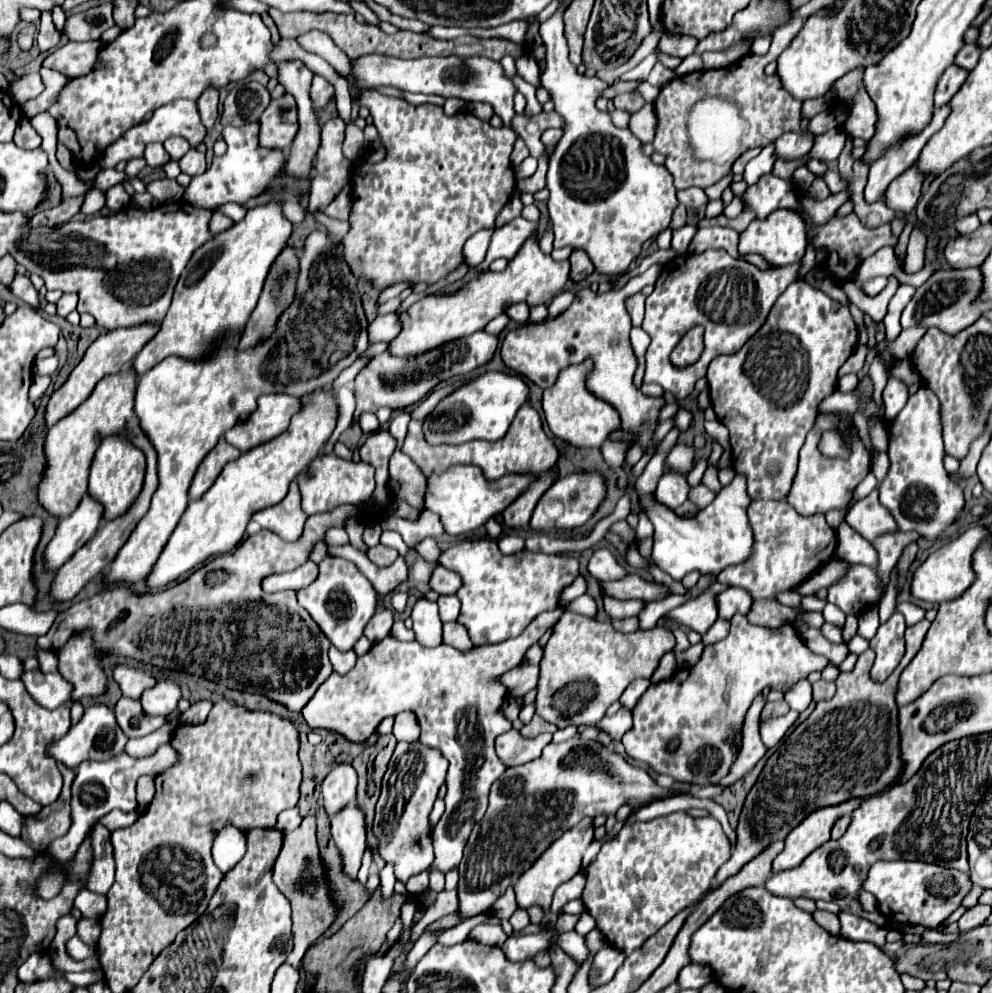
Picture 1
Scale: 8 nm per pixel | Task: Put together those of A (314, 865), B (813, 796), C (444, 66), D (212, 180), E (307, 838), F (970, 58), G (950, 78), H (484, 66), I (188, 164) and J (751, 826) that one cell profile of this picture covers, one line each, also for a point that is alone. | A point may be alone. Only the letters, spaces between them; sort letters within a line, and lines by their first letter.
A E
B J
C H
D
F
G
I

